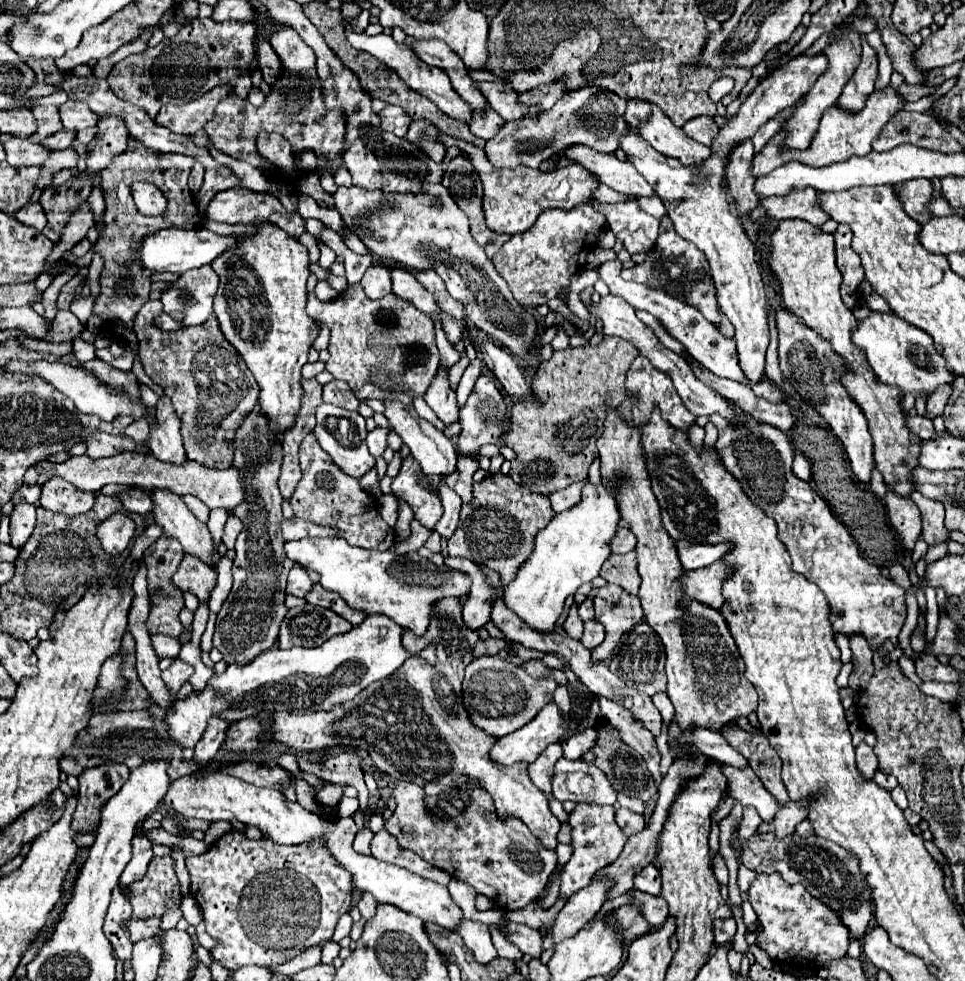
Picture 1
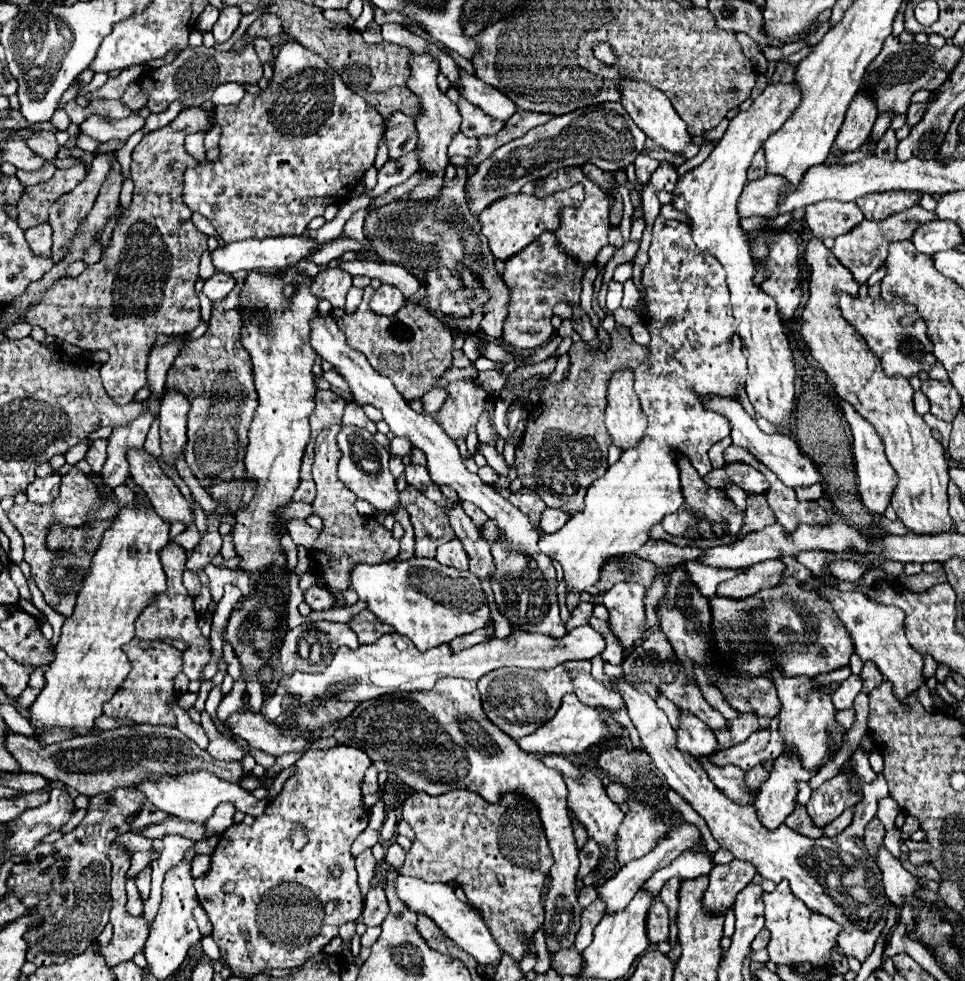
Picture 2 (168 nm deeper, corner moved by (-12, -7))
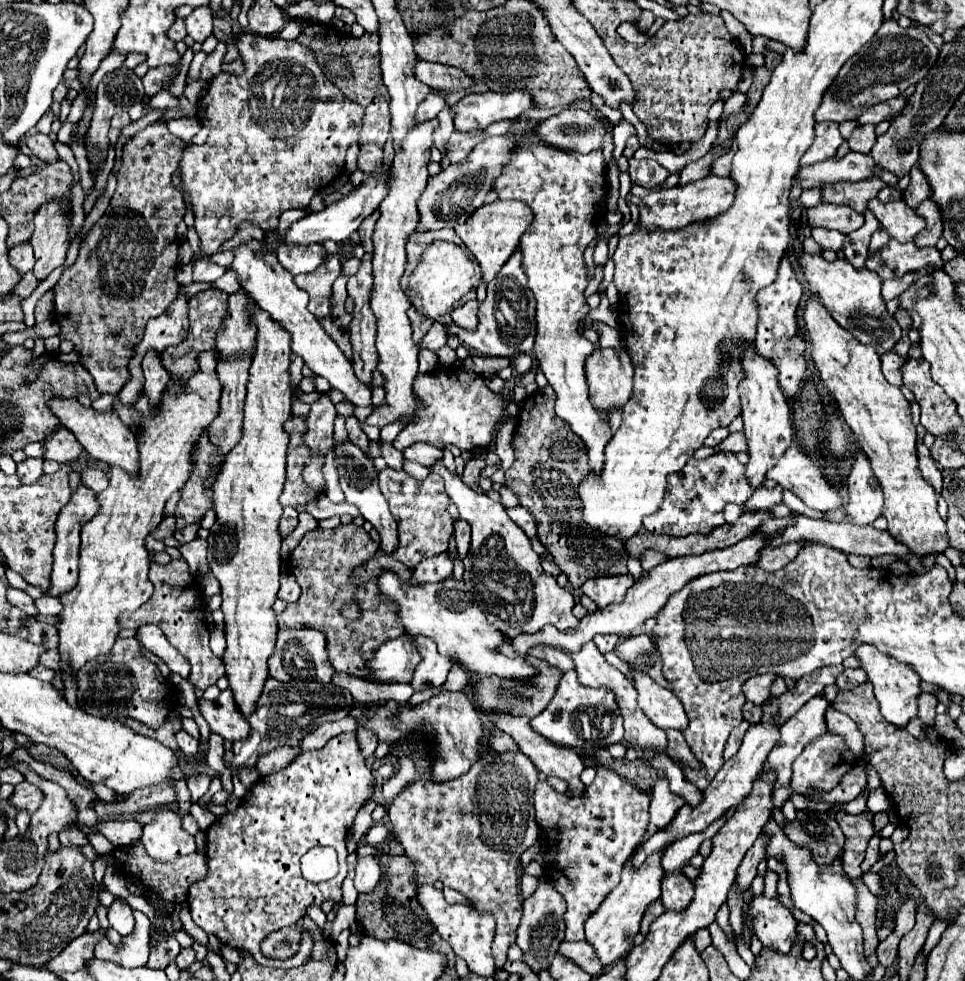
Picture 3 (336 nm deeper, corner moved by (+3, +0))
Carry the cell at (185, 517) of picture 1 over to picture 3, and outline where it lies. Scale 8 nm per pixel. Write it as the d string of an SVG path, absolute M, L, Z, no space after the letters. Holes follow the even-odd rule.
M56 396L48 400L48 408L60 420L60 424L76 436L76 440L84 446L84 450L88 454L92 454L96 460L120 466L122 470L136 474L136 470L138 470L136 438L134 438L132 430L118 418L118 414L114 410L96 412L94 408L84 408L76 398L56 398Z

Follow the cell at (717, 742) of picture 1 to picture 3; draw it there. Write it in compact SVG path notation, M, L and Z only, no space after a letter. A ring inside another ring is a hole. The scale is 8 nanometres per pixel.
M630 666L630 676L634 680L634 688L638 690L640 708L658 728L684 730L684 726L688 726L684 706L672 690L656 684L648 674L634 666Z

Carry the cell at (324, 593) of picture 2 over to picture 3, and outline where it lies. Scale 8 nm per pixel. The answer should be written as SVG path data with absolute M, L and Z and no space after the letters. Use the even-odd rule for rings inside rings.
M282 574L278 598L280 598L280 600L286 600L286 602L296 602L298 596L300 596L300 586L298 586L298 582L292 578L292 574Z

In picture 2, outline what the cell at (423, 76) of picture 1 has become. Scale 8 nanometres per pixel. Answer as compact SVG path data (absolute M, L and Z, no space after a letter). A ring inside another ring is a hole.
M449 87L447 95L457 103L463 123L461 123L461 133L467 137L481 137L481 135L495 135L499 129L503 129L503 121L493 119L487 115L483 109L477 105L471 105L455 87Z

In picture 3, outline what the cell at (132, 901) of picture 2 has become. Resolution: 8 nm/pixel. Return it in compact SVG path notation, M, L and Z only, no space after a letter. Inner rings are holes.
M116 898L114 904L110 906L108 920L110 920L110 928L114 928L120 936L128 936L132 932L132 928L134 928L132 908L122 898Z

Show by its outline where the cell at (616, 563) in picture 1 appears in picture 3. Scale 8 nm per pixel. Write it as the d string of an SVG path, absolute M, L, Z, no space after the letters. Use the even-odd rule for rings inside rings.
M536 392L530 394L518 414L518 426L514 434L514 450L516 460L510 470L506 470L506 486L518 496L520 506L524 506L536 520L538 538L544 544L546 552L554 558L560 570L568 576L572 588L580 588L588 578L594 576L612 576L626 574L626 550L620 540L610 534L598 530L584 530L586 524L582 520L582 502L578 498L578 486L588 474L588 454L584 454L584 442L564 426L554 414L554 392Z

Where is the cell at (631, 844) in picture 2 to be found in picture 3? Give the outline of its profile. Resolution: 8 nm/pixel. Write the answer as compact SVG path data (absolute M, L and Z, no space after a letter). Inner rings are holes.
M604 766L596 770L594 782L584 788L582 796L566 796L556 792L548 782L544 780L538 782L534 792L536 822L542 828L544 846L556 848L554 860L544 866L544 876L554 884L556 892L562 894L562 898L566 900L566 912L564 912L566 942L584 940L584 922L598 910L598 906L606 900L606 896L618 886L622 866L638 846L648 826L648 802L650 802L650 796L644 790L632 786L630 782L622 780L614 770Z

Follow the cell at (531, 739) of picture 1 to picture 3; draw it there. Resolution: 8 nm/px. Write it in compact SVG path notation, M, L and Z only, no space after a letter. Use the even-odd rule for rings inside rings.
M570 670L564 674L560 680L560 686L550 702L550 706L532 718L532 728L538 734L544 734L548 740L570 746L570 748L584 748L584 746L594 746L594 750L606 748L614 742L622 742L624 738L624 728L622 728L622 712L616 704L616 698L608 688L590 688L590 686L580 686L576 680L576 672ZM556 710L562 710L560 720L554 720L552 714Z

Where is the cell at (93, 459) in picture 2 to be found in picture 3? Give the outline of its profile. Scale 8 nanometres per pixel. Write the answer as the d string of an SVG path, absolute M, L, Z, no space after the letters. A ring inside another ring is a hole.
M60 428L48 438L44 438L42 446L46 448L44 460L56 460L60 464L76 460L82 452L82 446L76 442L76 436L66 428Z

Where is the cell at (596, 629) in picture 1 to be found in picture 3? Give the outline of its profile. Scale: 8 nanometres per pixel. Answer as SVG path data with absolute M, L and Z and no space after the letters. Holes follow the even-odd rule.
M606 634L606 636L596 636L596 638L594 638L594 644L596 644L596 648L604 654L604 652L614 650L614 646L618 644L618 640L620 640L618 634Z

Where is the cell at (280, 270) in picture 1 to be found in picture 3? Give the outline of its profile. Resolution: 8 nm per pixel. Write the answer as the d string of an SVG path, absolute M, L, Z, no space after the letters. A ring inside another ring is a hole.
M252 304L252 316L258 326L256 334L256 350L250 366L250 378L246 384L246 404L244 404L244 432L240 442L230 450L222 470L218 474L214 490L214 510L216 510L216 524L210 528L208 536L208 564L212 574L222 584L222 612L224 612L224 626L226 626L226 650L222 662L226 666L226 678L230 682L230 690L234 692L236 706L242 716L250 716L256 710L256 702L262 694L264 682L268 678L268 658L276 648L276 614L272 604L276 602L278 578L280 578L280 532L278 522L282 516L282 506L278 502L286 478L286 448L288 448L288 434L284 434L282 424L290 418L292 406L292 390L290 390L290 338L286 330L280 330L276 322L268 318L256 304Z

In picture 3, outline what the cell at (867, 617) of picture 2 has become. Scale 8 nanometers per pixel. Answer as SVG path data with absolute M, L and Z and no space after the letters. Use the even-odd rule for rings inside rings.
M858 646L854 654L862 660L862 668L866 670L868 680L874 686L874 694L880 704L882 716L896 728L906 728L906 724L918 716L918 696L922 694L920 678L916 678L916 672L904 666L902 662L896 662L886 654L880 654L880 650L874 646Z

